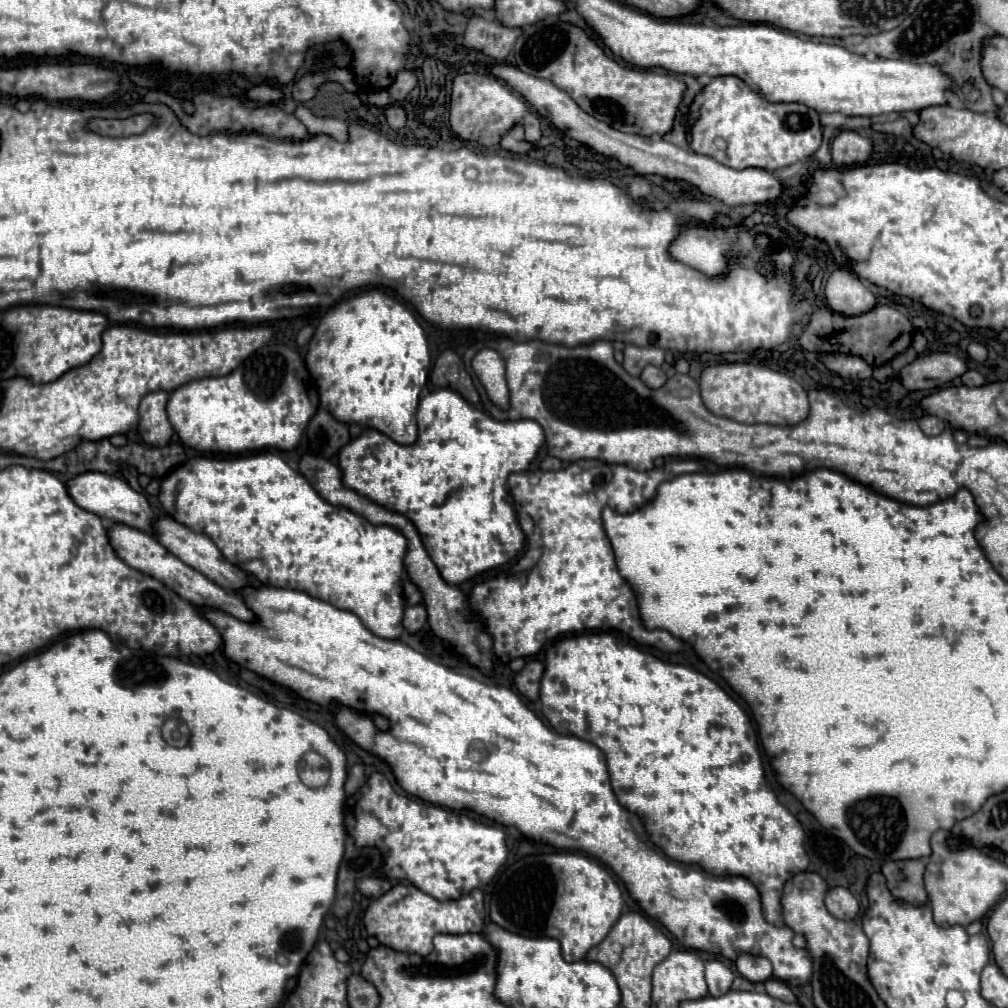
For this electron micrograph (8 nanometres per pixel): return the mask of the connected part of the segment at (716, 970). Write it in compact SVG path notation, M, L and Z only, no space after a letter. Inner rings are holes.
M720 960L706 962L706 984L708 984L710 996L726 994L732 986L732 980L734 980L734 974L726 964L722 964Z

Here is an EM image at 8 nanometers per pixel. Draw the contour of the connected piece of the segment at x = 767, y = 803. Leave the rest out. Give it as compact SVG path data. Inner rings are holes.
M594 632L594 634L565 636L558 640L558 644L554 648L550 648L546 652L546 670L544 670L544 676L542 676L542 688L540 688L539 698L542 700L542 714L556 732L560 734L576 734L578 738L596 742L596 746L600 746L600 750L604 750L606 758L608 758L606 762L608 762L610 782L612 782L616 798L620 800L622 806L626 806L632 812L638 812L644 818L646 830L648 830L648 834L650 834L654 844L658 844L670 858L686 862L686 864L700 864L700 868L704 868L710 874L744 876L744 878L748 878L760 890L762 912L764 912L766 922L770 922L774 926L782 926L784 924L782 906L780 906L780 894L782 894L784 882L788 878L792 878L792 874L798 874L798 872L808 868L808 854L806 854L806 848L804 848L804 836L806 834L804 834L802 824L778 802L776 794L766 784L762 756L760 756L760 750L758 750L756 736L754 736L754 742L750 740L752 724L750 724L748 714L714 680L710 680L702 672L696 672L690 666L666 664L666 662L658 660L656 656L638 650L636 646L628 644L626 640L612 636L610 632L600 632L600 634Z

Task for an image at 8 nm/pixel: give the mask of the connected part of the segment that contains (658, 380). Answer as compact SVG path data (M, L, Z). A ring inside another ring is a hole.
M646 366L644 372L640 374L640 380L648 386L648 388L660 388L666 382L666 374L662 372L662 368L656 366Z

